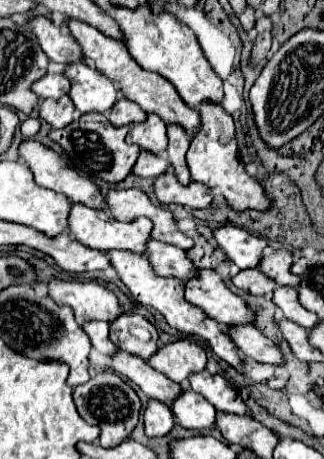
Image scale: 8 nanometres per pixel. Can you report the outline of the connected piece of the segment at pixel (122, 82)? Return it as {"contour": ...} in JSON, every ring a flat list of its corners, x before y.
{"contour":[[65,19,67,23,67,29,69,33,75,37,75,41,81,45,81,51,85,57,93,59,97,63,97,71,111,79,111,81,117,81,119,87,121,87,121,93,139,103,141,109,145,109,147,113,157,113,165,123,177,123,181,127,185,127,185,131,189,135,193,135,193,131,197,131,197,123,199,123,199,115,197,115,197,109,189,107,175,91,175,87,161,75,153,75,149,71,145,71,135,59,131,59,129,51,125,51,125,43,121,43,119,39,113,39,105,33,101,33,97,27,89,25,89,23,83,23,79,19]]}

